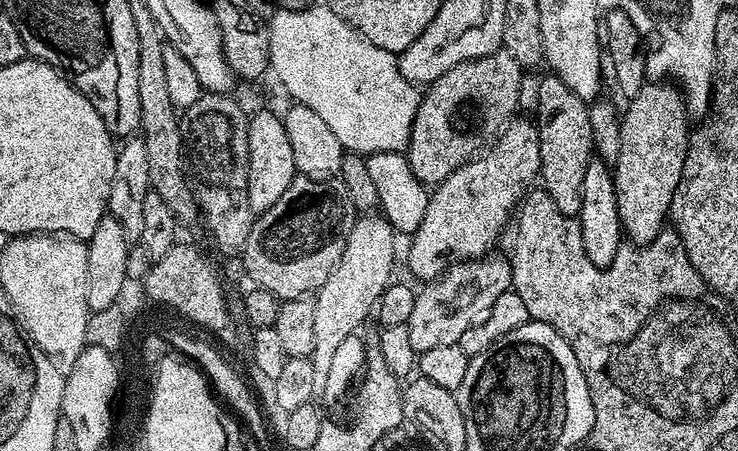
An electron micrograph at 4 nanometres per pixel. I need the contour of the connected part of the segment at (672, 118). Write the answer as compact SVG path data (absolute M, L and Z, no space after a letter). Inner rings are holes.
M646 82L642 86L642 90L638 90L638 94L634 94L632 100L627 101L626 107L620 116L621 128L621 154L618 156L618 162L614 166L614 186L616 187L616 197L618 198L618 218L620 219L620 227L623 235L627 237L631 243L639 246L649 244L658 236L660 232L665 231L666 217L672 211L672 199L674 198L674 190L678 186L678 182L682 178L682 166L686 158L686 150L688 149L688 133L690 131L690 117L684 110L684 101L680 95L679 88L672 82Z

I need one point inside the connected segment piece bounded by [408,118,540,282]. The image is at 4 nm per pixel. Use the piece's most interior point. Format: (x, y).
(465, 213)

